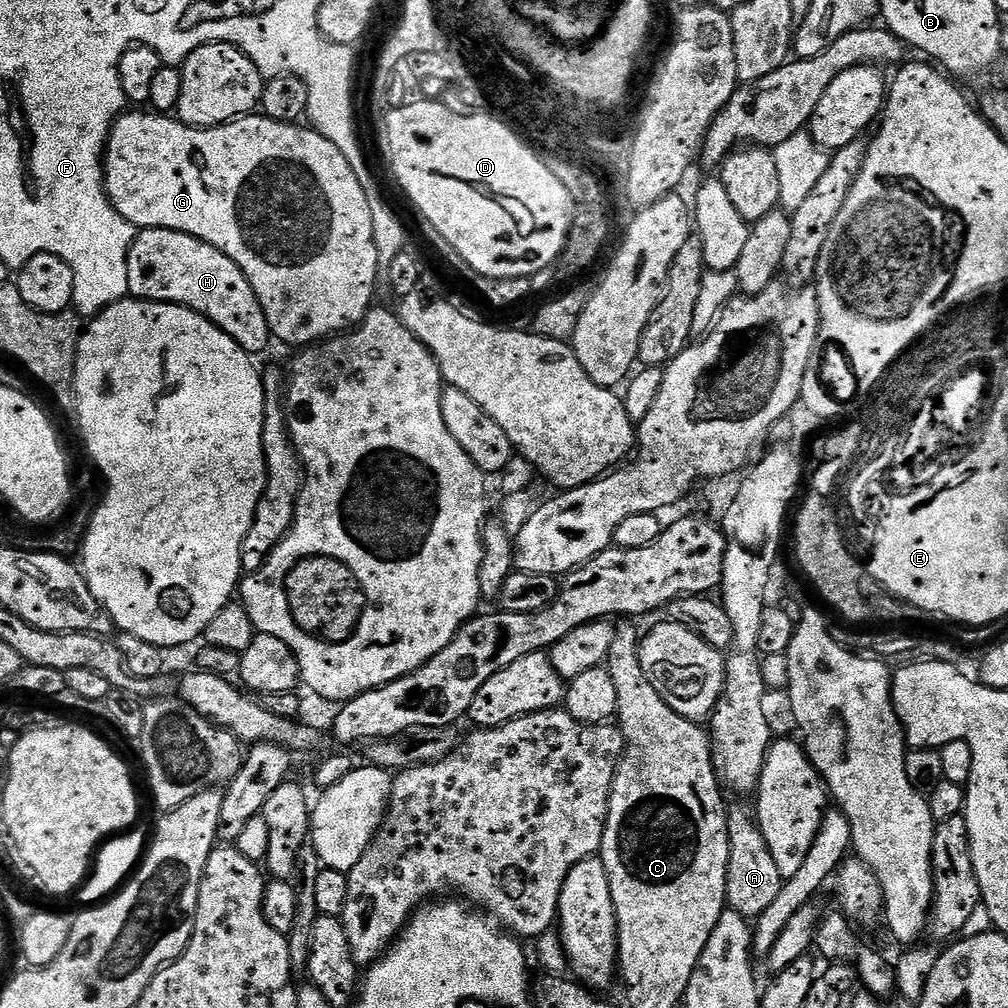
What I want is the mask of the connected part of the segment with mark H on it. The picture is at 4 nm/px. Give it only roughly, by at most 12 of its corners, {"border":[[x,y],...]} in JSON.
{"border":[[139,229],[135,299],[205,316],[246,353],[273,339],[246,274],[190,234]]}

